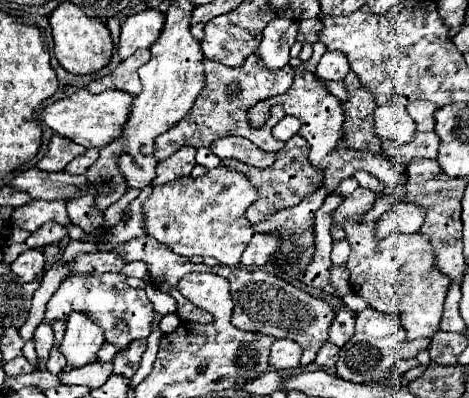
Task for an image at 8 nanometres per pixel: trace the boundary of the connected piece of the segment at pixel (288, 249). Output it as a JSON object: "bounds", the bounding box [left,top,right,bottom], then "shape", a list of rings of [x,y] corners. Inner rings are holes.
{"bounds":[254,186,328,278],"shape":[[[320,186],[314,194],[310,194],[306,200],[302,200],[300,204],[296,204],[294,208],[286,208],[286,210],[280,210],[276,214],[272,214],[268,220],[260,222],[254,226],[254,232],[278,232],[278,236],[282,236],[282,244],[278,246],[278,250],[274,252],[274,256],[270,256],[270,268],[274,268],[276,276],[286,276],[286,278],[298,278],[306,266],[312,262],[314,258],[314,230],[312,230],[312,224],[314,224],[314,212],[320,208],[320,204],[324,202],[324,198],[328,196],[326,188]],[[278,256],[286,256],[286,260],[290,260],[290,272],[282,272],[282,268],[278,268]]]}

